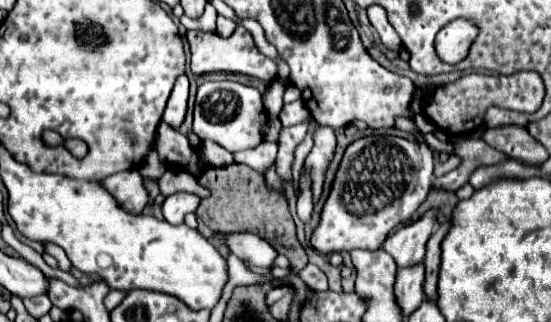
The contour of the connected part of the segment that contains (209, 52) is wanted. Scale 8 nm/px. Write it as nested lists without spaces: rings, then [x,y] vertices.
[[[237,24],[235,32],[229,38],[221,38],[217,34],[199,32],[199,30],[188,30],[186,39],[190,46],[190,68],[193,74],[225,71],[248,75],[265,82],[271,82],[274,79],[274,61],[259,52],[259,48],[253,42],[253,36],[241,24]]]

